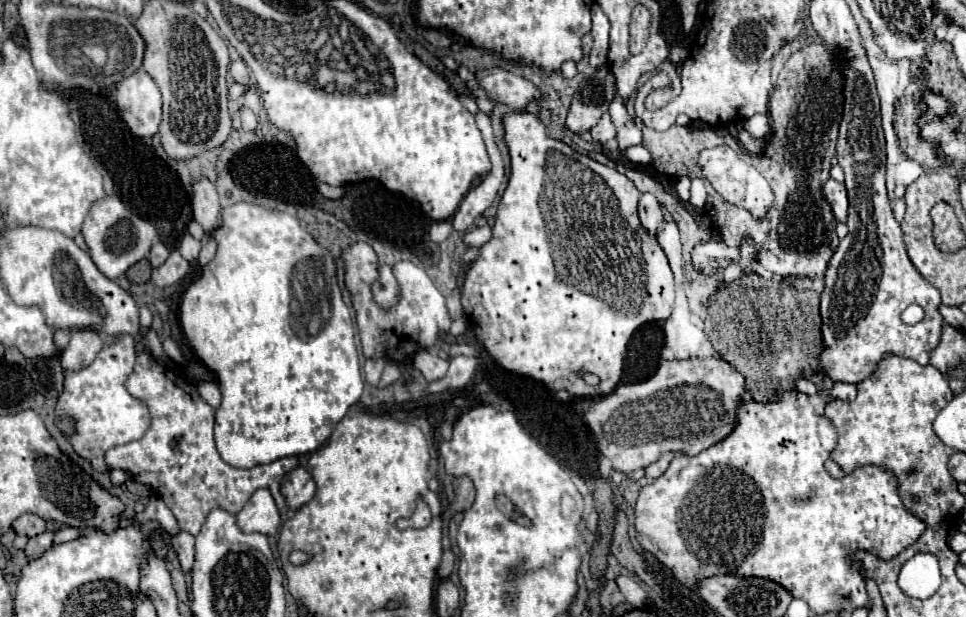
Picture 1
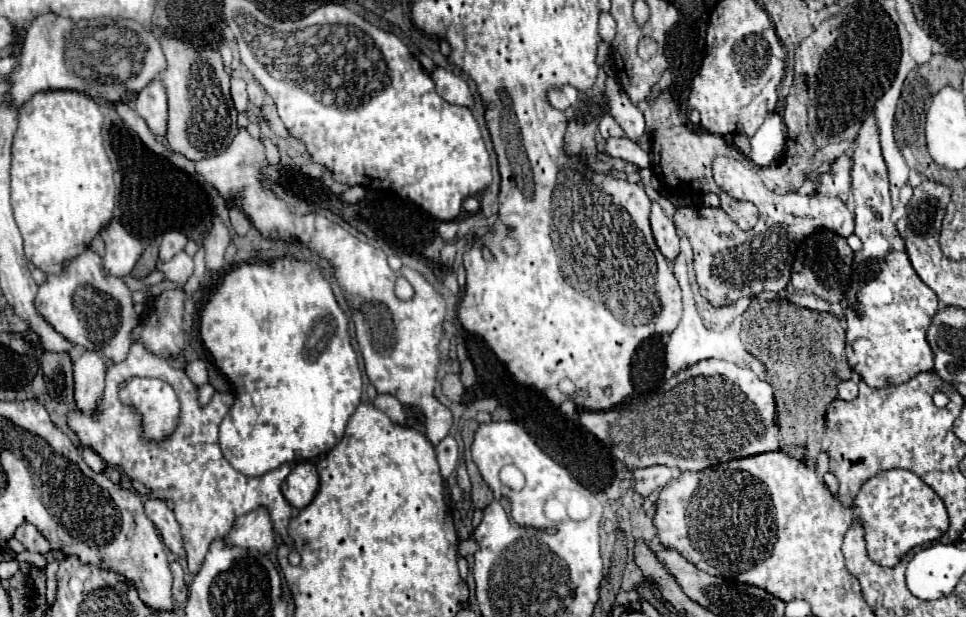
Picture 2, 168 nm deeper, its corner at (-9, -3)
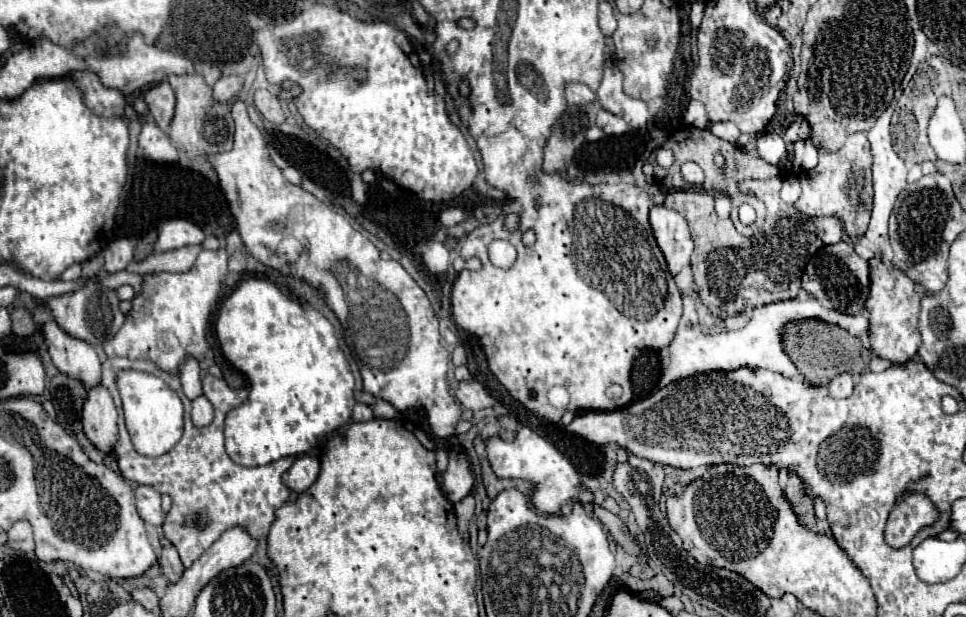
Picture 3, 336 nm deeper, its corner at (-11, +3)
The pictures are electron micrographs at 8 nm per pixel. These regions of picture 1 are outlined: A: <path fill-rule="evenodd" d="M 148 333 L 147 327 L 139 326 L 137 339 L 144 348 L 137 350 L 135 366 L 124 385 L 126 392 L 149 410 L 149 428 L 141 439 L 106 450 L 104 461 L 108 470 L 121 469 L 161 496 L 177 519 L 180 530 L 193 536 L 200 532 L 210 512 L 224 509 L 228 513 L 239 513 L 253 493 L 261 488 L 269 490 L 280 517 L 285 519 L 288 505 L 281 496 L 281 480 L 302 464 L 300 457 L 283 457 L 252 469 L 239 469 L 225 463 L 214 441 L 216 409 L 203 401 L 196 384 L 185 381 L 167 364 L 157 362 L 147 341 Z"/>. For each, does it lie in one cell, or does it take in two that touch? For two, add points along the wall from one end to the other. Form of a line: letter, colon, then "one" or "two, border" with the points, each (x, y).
A: one

